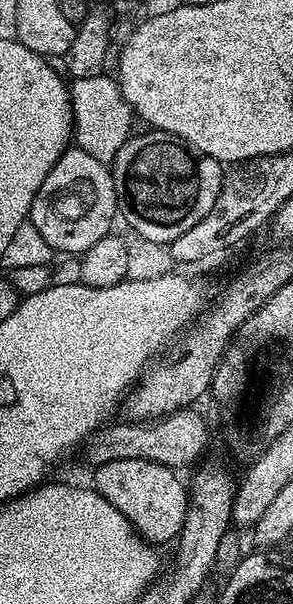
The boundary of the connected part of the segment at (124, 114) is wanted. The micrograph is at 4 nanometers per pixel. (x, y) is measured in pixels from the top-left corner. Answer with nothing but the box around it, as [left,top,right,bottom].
[70,73,135,165]

